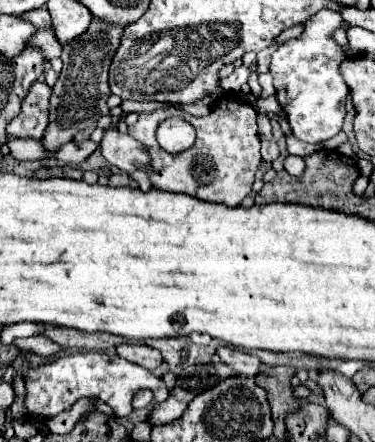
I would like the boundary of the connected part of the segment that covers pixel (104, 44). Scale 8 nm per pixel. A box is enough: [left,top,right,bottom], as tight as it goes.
[42,19,122,153]

